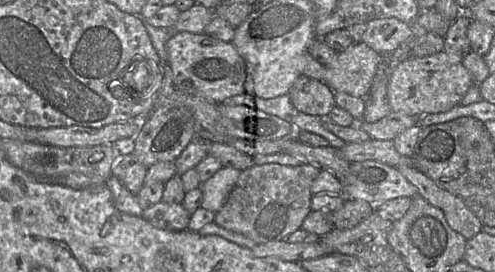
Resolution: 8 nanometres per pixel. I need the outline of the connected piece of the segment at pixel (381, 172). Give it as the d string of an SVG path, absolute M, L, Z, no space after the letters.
M358 161L350 163L343 195L378 206L399 197L413 198L418 190L396 167L378 161Z

